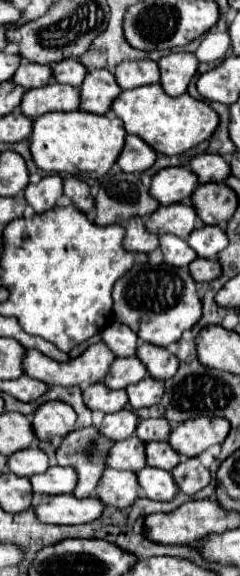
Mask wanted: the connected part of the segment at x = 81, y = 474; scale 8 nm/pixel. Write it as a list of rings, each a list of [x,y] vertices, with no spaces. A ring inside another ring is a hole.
[[[96,426],[78,428],[78,430],[70,432],[68,436],[64,436],[60,448],[56,450],[56,460],[60,466],[70,466],[76,470],[78,482],[72,492],[72,494],[76,494],[76,498],[88,498],[94,494],[94,488],[96,488],[102,472],[106,470],[104,462],[106,462],[106,456],[108,456],[108,450],[112,444],[114,442],[108,440],[106,436],[102,436]],[[68,446],[76,448],[74,458],[66,456]]]

